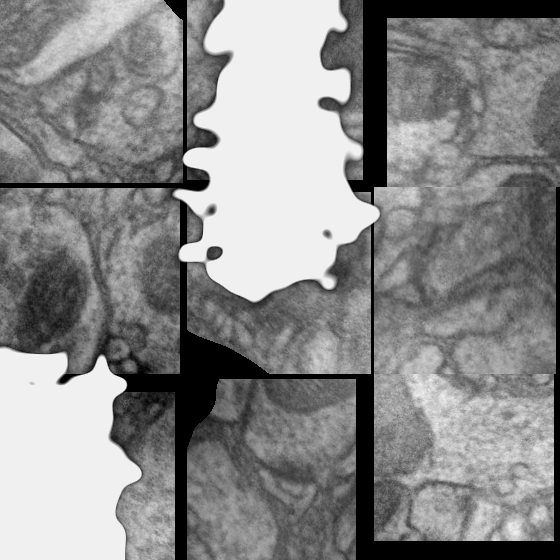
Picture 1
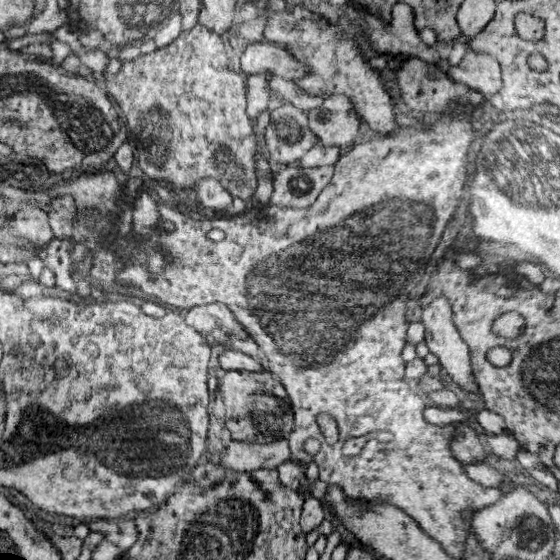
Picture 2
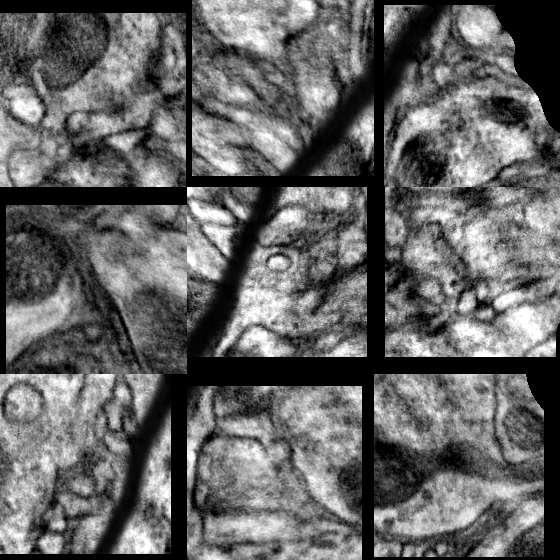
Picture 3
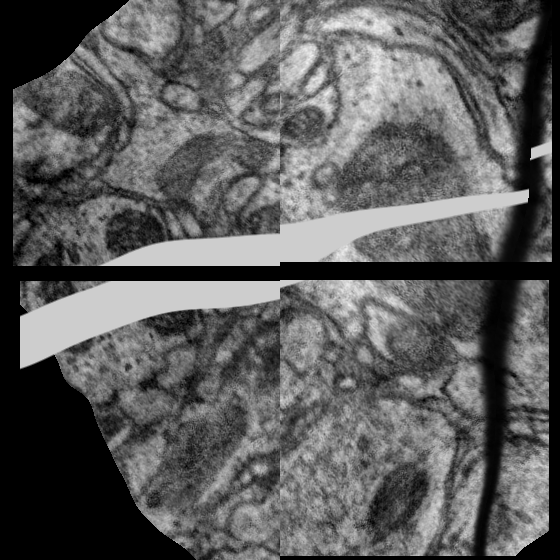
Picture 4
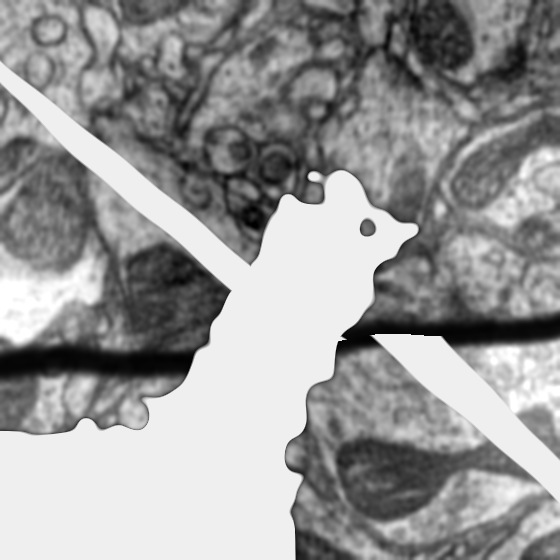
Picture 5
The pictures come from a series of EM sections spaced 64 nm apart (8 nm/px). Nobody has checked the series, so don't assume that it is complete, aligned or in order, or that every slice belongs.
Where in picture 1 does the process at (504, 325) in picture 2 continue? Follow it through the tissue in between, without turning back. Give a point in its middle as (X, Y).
(143, 103)

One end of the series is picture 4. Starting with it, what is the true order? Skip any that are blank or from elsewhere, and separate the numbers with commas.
4, 1, 3, 2, 5

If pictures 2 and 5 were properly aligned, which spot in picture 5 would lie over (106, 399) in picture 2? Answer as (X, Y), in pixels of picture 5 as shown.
(432, 435)

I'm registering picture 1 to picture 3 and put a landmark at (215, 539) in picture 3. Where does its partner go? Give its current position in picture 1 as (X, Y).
(495, 514)

